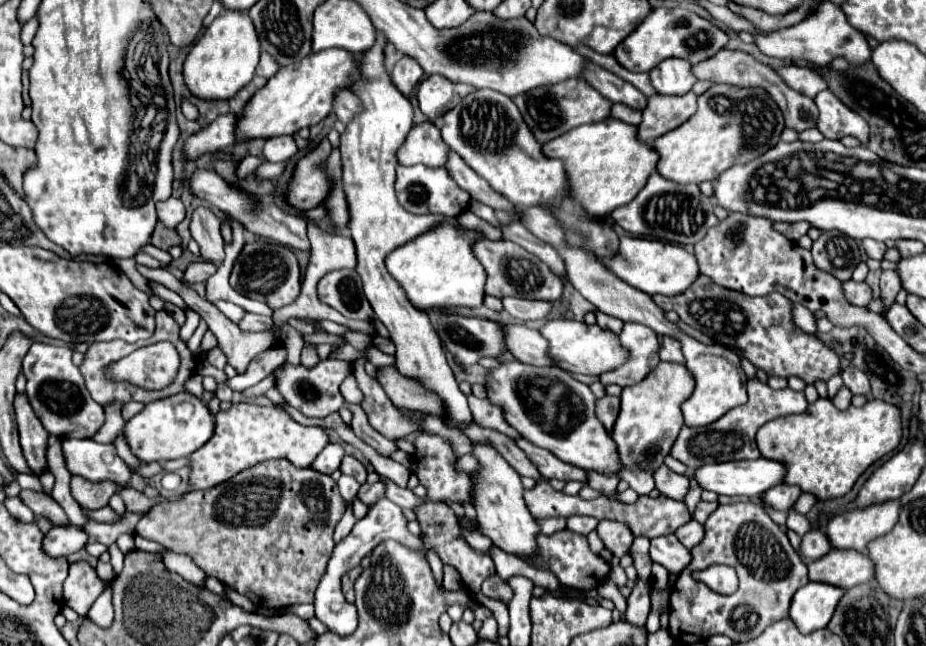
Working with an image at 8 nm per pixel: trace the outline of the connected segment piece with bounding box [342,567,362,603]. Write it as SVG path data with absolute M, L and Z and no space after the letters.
M356 567L342 577L342 593L348 603L354 603L354 581L358 579L360 573L362 573L362 567Z

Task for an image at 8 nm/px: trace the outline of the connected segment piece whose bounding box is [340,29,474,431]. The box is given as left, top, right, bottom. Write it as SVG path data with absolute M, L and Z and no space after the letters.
M376 29L376 43L366 49L366 53L360 53L360 79L354 81L354 85L350 87L350 91L362 101L362 111L346 125L346 131L340 135L340 151L342 151L342 167L344 167L344 193L348 199L348 207L350 207L350 235L356 243L356 255L358 255L358 265L356 271L364 281L364 295L368 297L376 317L386 325L386 329L390 331L390 339L396 345L396 369L408 377L414 379L418 383L422 383L422 387L426 387L428 391L434 391L440 399L442 405L446 407L446 415L442 415L442 421L452 427L462 431L462 423L474 423L474 417L470 415L470 407L466 401L466 395L458 389L458 381L454 377L454 371L448 365L442 341L438 339L438 333L432 329L430 319L424 311L418 311L408 297L404 295L404 291L398 287L395 279L388 273L385 266L385 259L388 253L392 253L394 249L406 245L408 241L416 239L418 235L434 229L434 225L440 223L450 223L450 225L458 225L458 221L454 217L444 217L444 215L414 215L408 213L406 209L400 207L395 194L396 180L396 151L398 147L402 147L402 143L406 141L406 135L410 133L410 127L414 127L414 111L410 101L406 99L406 95L402 95L394 85L392 79L384 67L384 47L386 47L386 35L382 35L382 31Z

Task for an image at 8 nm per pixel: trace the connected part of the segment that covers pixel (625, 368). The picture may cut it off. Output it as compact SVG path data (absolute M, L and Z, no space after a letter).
M624 323L620 333L620 343L630 351L630 357L624 365L602 373L600 383L604 387L616 383L620 387L634 385L642 381L660 361L658 357L658 337L656 333L640 323Z

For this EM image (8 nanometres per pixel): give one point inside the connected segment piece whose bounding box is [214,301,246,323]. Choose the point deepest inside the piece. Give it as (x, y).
(234, 312)

